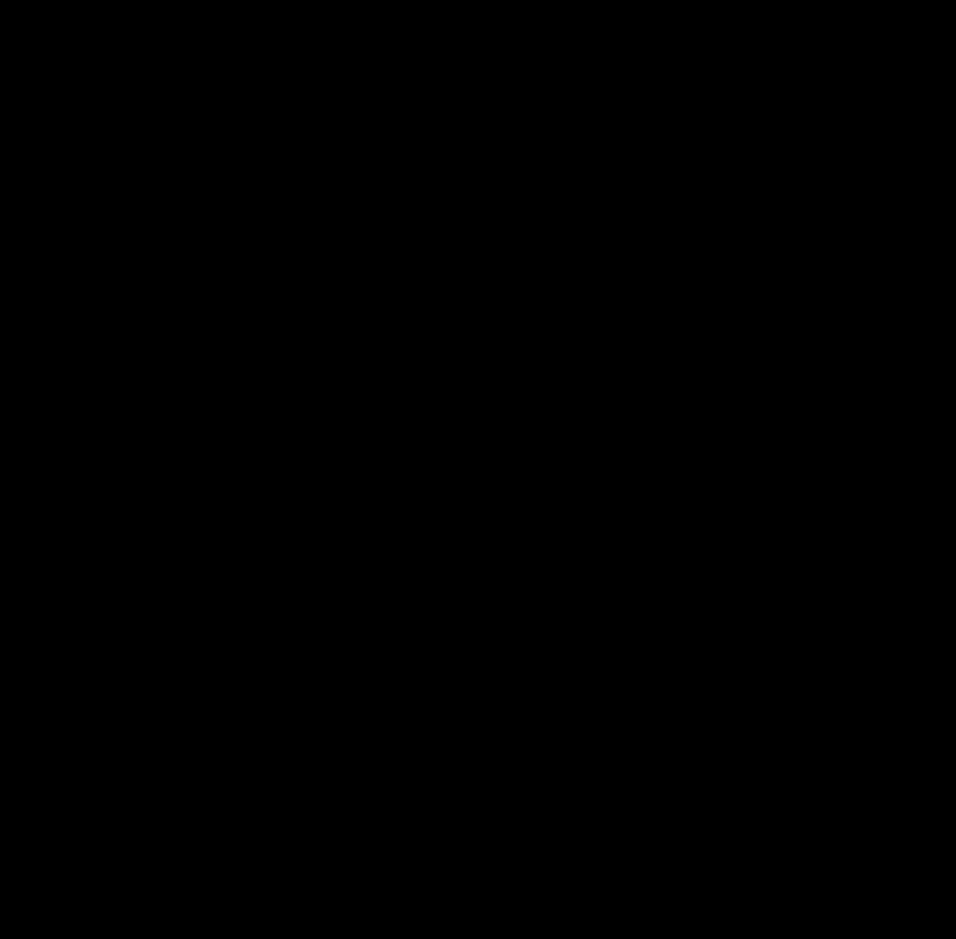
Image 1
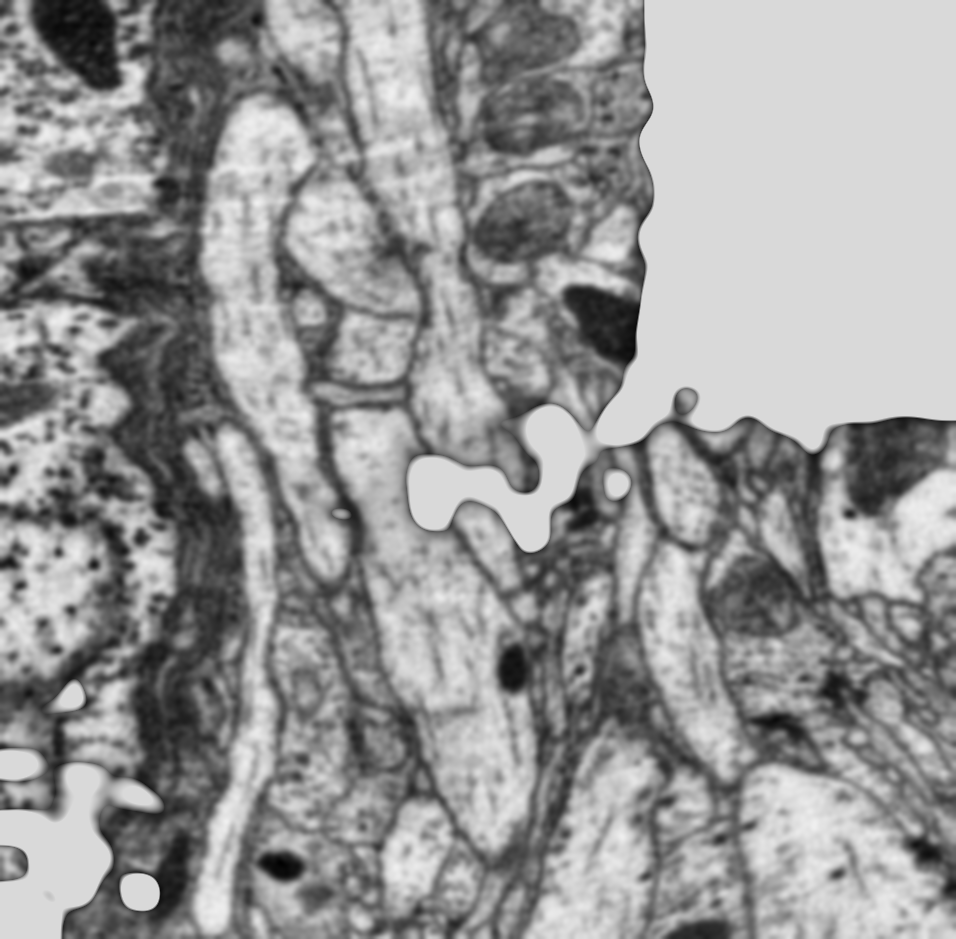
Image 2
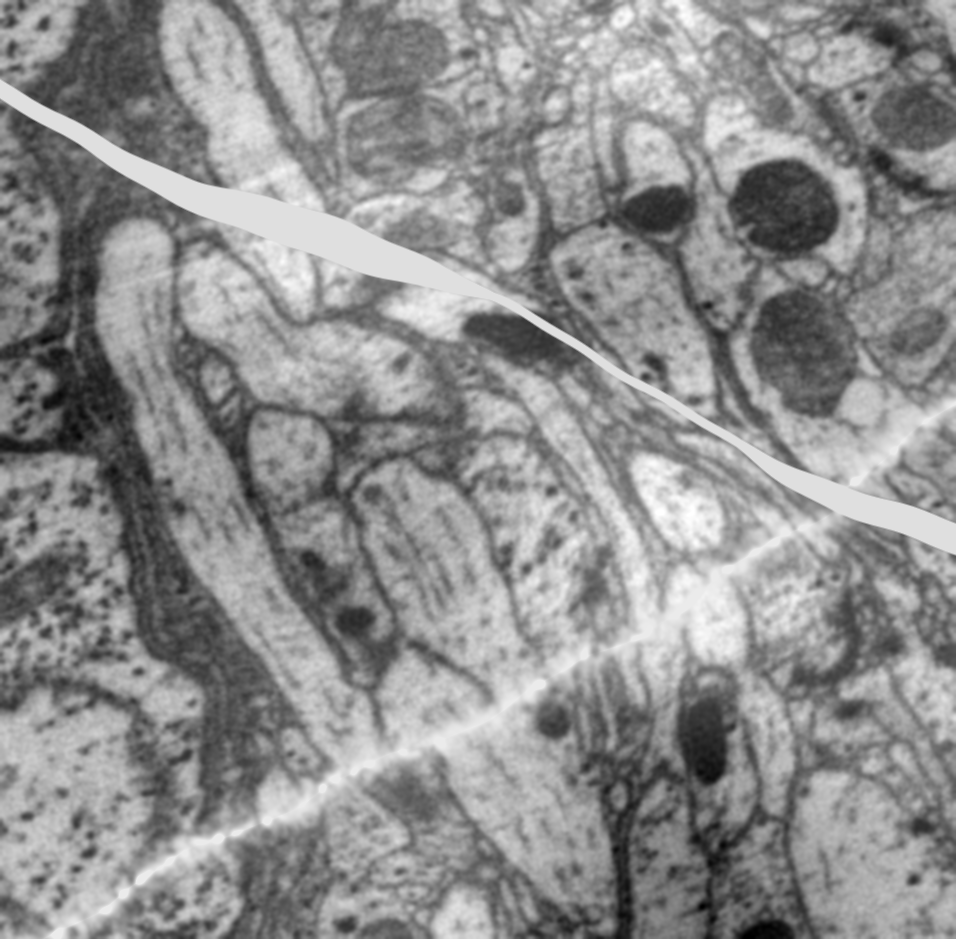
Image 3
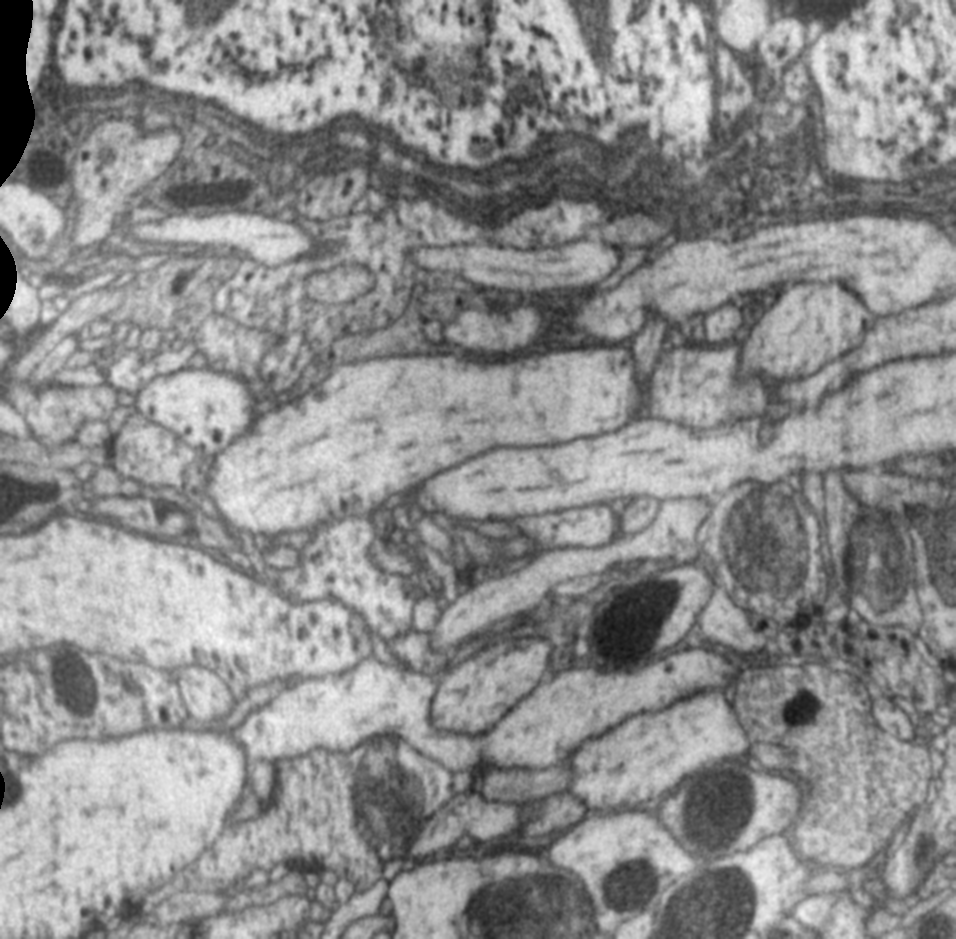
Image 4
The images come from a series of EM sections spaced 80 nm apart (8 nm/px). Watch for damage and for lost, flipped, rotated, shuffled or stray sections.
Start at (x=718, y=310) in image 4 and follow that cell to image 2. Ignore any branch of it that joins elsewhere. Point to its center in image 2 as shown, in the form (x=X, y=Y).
(x=312, y=312)

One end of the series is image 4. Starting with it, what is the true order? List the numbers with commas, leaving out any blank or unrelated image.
4, 2, 3

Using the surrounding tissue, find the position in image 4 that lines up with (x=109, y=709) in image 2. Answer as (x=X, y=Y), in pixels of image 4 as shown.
(x=344, y=108)

